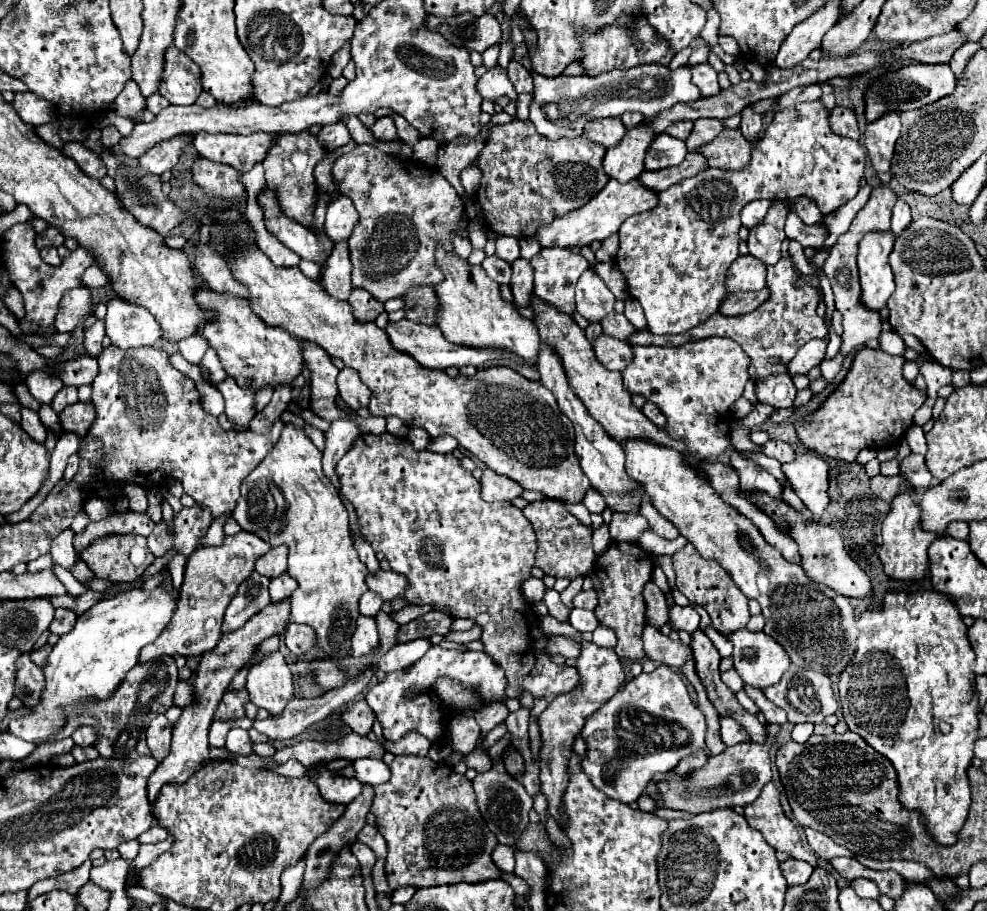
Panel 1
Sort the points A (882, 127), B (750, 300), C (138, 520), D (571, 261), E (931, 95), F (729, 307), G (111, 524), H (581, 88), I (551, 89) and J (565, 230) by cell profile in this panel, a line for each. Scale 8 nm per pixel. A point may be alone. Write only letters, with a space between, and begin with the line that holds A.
A
B F
C G
D
E
H I
J

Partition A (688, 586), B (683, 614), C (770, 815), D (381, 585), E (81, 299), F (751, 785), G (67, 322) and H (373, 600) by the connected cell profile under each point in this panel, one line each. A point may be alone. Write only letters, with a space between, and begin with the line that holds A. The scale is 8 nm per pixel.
A
B
C
D
E G
F
H

